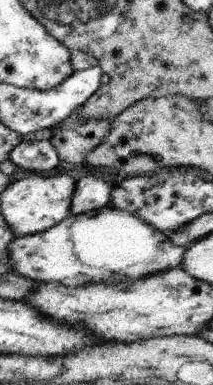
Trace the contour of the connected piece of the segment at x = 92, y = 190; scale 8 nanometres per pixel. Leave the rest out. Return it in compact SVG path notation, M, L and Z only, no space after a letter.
M97 176L82 177L76 182L71 199L70 214L80 215L110 205L113 184Z

